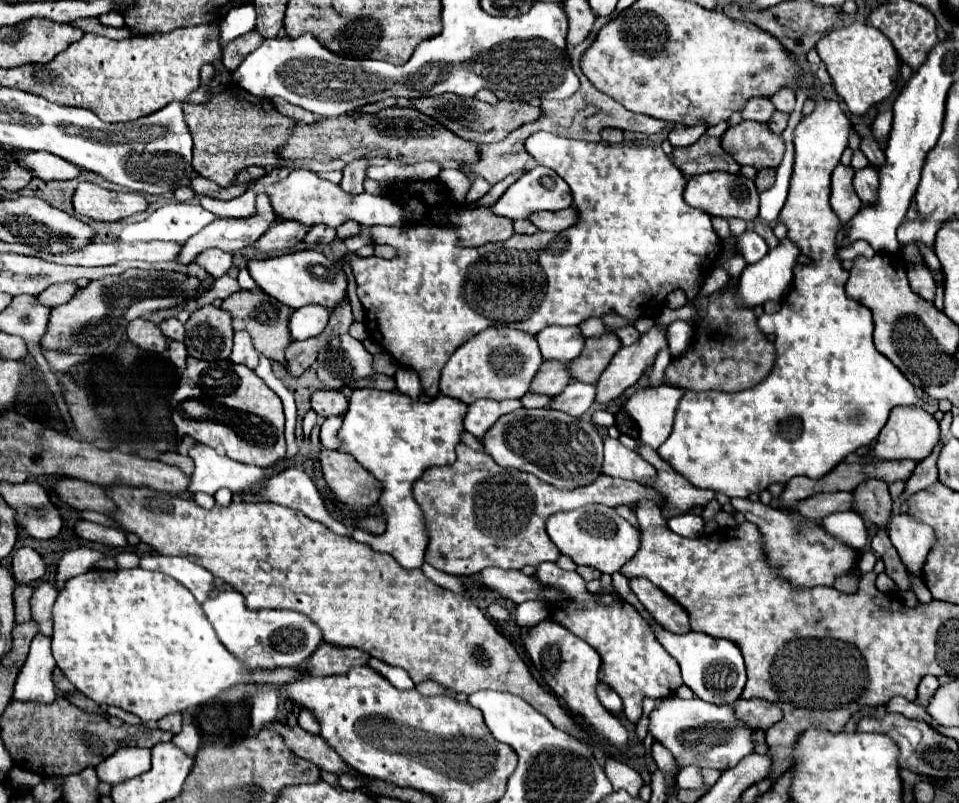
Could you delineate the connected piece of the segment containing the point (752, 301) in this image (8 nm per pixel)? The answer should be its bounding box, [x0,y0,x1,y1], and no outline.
[734,237,800,307]

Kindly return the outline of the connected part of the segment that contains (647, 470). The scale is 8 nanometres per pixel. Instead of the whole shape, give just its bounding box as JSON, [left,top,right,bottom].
[602,437,656,485]

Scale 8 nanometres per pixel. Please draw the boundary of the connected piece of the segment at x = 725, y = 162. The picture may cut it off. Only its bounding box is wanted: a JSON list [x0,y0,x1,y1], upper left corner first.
[670,135,740,177]

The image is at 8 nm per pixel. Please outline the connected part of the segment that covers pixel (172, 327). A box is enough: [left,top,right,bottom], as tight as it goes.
[160,317,184,341]

